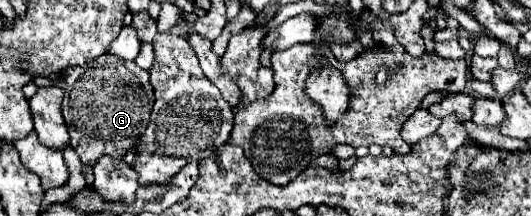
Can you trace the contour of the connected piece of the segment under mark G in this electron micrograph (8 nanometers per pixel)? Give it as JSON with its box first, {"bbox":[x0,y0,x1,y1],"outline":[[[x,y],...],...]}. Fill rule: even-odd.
{"bbox":[60,53,154,167],"outline":[[[104,53],[88,61],[88,65],[76,65],[62,73],[60,81],[64,83],[64,101],[62,115],[70,133],[70,147],[78,153],[84,167],[94,167],[102,155],[122,159],[140,139],[146,129],[154,105],[154,89],[150,85],[150,73],[140,69],[136,61],[126,61],[118,55]]]}

